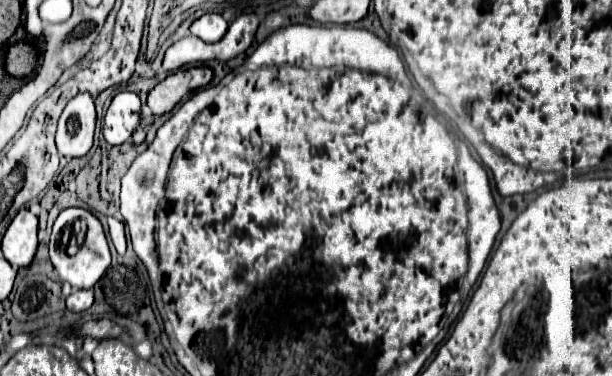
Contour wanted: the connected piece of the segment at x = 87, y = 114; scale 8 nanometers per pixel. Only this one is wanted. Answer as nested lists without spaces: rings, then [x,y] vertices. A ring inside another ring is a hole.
[[[77,94],[65,106],[55,134],[55,144],[61,156],[81,158],[93,146],[95,104],[89,94]]]

